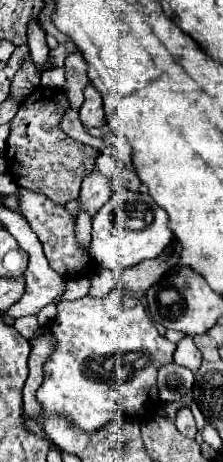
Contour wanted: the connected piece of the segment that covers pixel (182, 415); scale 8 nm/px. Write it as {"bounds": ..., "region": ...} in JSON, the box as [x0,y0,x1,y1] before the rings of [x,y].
{"bounds":[176,407,198,439],"region":[[[184,407],[184,409],[180,409],[178,411],[178,415],[176,415],[176,427],[178,427],[178,431],[184,435],[184,437],[188,437],[188,439],[194,439],[196,437],[196,433],[198,433],[198,427],[196,427],[196,421],[194,421],[194,415],[192,415],[192,411],[188,409],[188,407]]]}

